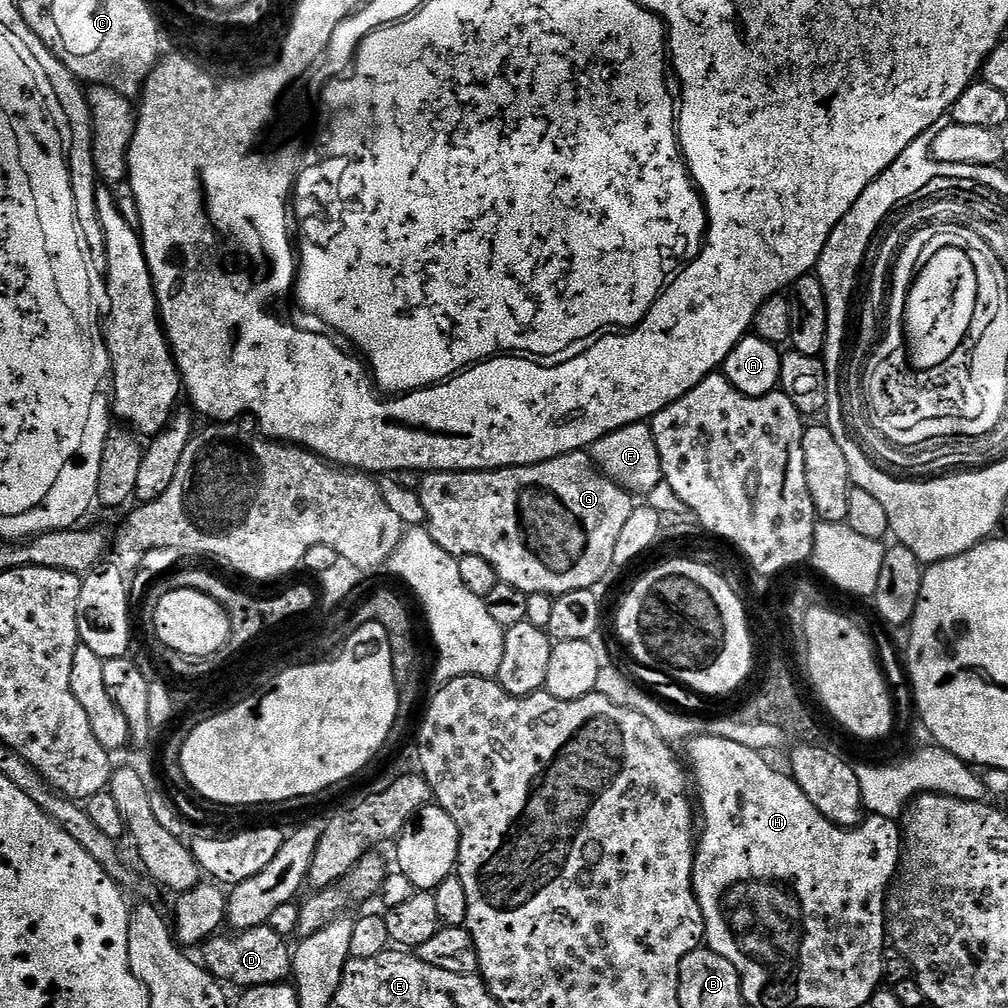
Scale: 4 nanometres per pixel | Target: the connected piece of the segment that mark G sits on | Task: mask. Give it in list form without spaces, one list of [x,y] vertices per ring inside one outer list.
[[[587,451],[562,454],[558,458],[547,460],[541,464],[518,466],[517,468],[495,468],[485,472],[429,472],[421,480],[424,481],[418,484],[418,491],[422,498],[422,506],[426,506],[426,527],[434,538],[434,542],[438,542],[438,546],[442,546],[442,550],[446,550],[457,558],[461,556],[486,558],[486,562],[490,562],[490,566],[494,566],[501,584],[514,586],[525,592],[528,597],[542,594],[555,598],[574,590],[586,590],[601,583],[605,579],[603,576],[608,571],[613,571],[614,546],[618,546],[618,537],[622,535],[622,529],[626,527],[626,521],[629,520],[634,507],[634,496],[604,475],[596,467],[595,461]]]

